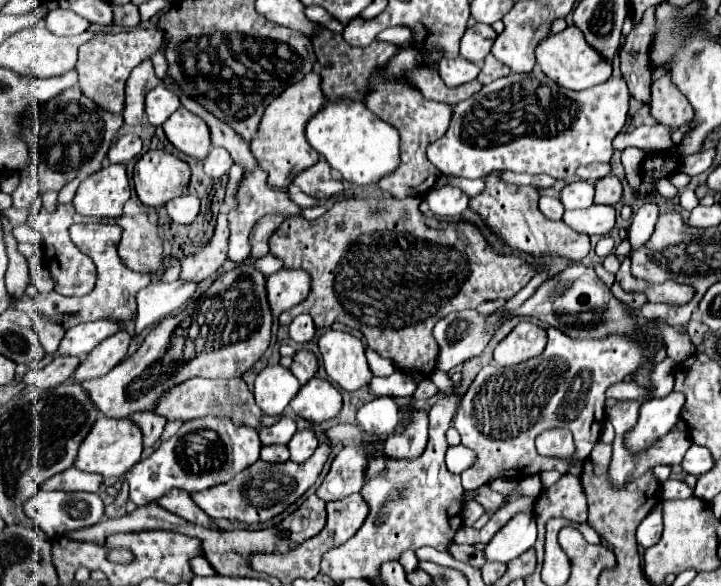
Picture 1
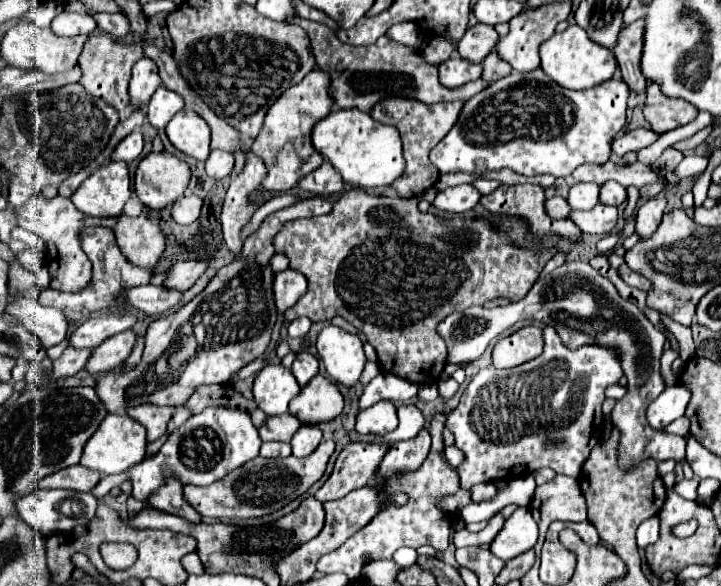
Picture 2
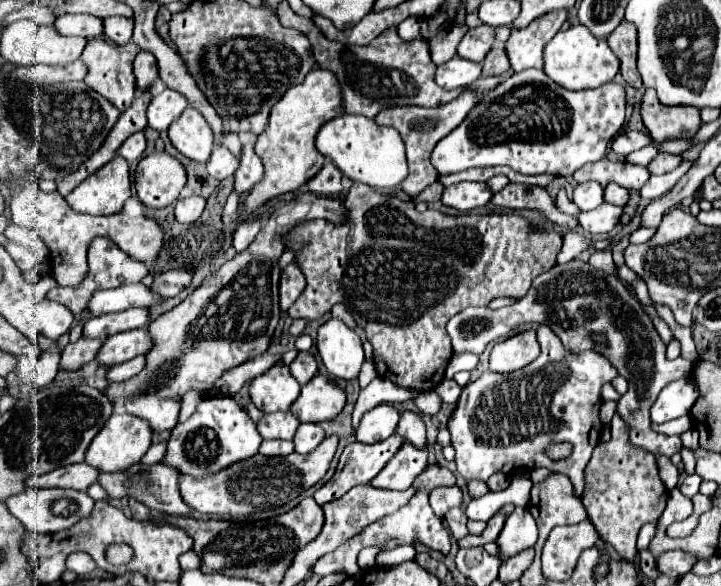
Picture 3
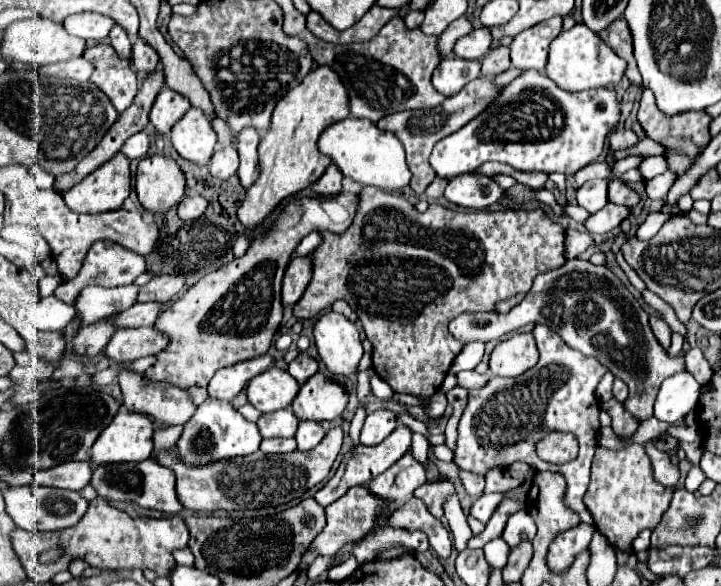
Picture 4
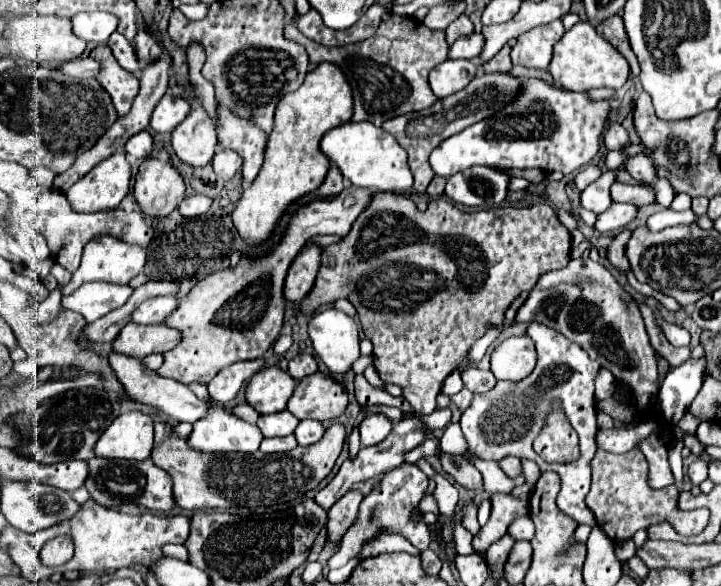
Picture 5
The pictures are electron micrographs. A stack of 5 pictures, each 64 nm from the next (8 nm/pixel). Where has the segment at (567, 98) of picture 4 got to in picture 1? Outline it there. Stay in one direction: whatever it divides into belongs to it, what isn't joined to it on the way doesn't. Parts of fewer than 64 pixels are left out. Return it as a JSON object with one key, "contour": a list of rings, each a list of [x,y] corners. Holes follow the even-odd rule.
{"contour":[[[534,68],[528,74],[512,72],[510,76],[494,80],[472,98],[454,106],[450,128],[428,148],[428,160],[446,176],[484,178],[494,170],[512,170],[570,178],[578,166],[592,162],[610,162],[614,152],[612,140],[624,128],[628,118],[628,100],[628,86],[618,76],[612,76],[600,86],[576,92],[558,86],[540,68]]]}

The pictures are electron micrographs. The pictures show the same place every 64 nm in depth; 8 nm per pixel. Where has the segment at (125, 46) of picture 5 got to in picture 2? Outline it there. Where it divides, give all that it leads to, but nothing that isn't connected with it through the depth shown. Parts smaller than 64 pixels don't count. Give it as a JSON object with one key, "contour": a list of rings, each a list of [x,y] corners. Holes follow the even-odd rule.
{"contour":[[[96,14],[94,20],[98,20],[98,28],[112,34],[118,40],[124,40],[130,34],[130,20],[124,18],[124,14]]]}

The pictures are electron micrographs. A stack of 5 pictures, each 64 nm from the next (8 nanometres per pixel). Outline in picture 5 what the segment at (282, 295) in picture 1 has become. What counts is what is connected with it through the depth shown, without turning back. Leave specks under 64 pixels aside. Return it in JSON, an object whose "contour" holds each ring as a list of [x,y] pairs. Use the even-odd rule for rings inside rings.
{"contour":[[[312,244],[312,246],[306,246],[294,258],[294,262],[288,270],[288,276],[286,276],[286,284],[284,284],[286,300],[298,302],[308,296],[308,292],[314,286],[318,268],[320,268],[320,254],[322,254],[322,248]]]}

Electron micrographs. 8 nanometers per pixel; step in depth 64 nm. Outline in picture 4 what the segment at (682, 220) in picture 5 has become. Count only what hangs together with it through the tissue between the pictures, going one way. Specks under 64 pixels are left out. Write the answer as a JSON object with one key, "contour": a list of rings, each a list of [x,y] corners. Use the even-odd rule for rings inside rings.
{"contour":[[[662,210],[662,212],[652,212],[652,214],[646,218],[646,222],[636,230],[636,236],[638,236],[640,240],[650,240],[650,238],[662,228],[662,224],[668,222],[668,218],[680,216],[680,214],[682,214],[682,212],[674,212],[674,214],[672,214],[670,210],[668,210],[668,212],[664,212],[664,210]]]}

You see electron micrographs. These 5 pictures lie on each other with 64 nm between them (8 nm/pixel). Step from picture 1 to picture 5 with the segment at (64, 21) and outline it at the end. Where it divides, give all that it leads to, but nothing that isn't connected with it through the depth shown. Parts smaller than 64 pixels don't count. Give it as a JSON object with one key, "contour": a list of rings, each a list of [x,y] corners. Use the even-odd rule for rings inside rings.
{"contour":[[[82,12],[72,18],[74,34],[84,38],[86,42],[106,44],[110,34],[116,32],[118,20],[108,12]]]}

